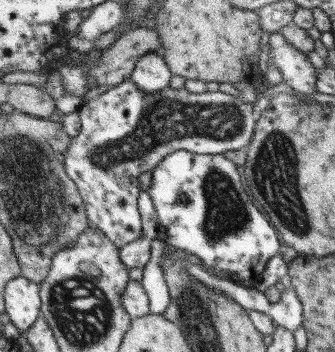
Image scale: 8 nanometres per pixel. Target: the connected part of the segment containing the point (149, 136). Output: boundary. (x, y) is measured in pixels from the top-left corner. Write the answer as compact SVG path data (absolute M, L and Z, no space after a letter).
M132 79L110 87L100 97L86 98L78 112L82 120L79 135L71 139L65 157L66 173L76 182L86 202L87 216L92 225L100 228L119 247L128 245L143 234L143 219L139 209L142 187L140 177L157 169L163 159L178 151L218 155L226 151L247 149L253 140L260 117L254 114L254 107L234 95L215 92L191 93L185 88L168 87L162 92L149 94L141 90Z

